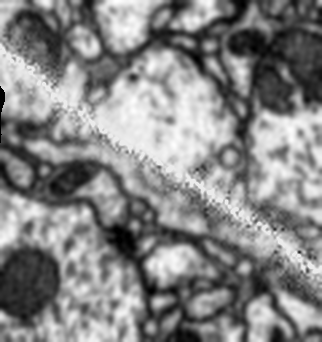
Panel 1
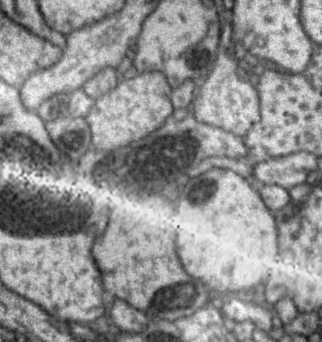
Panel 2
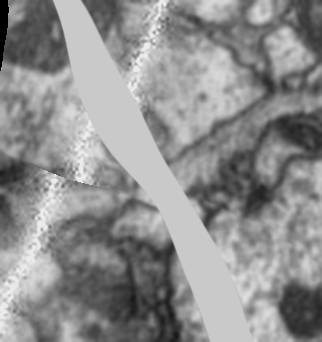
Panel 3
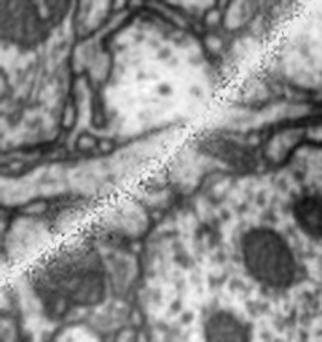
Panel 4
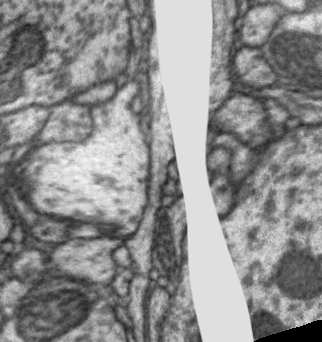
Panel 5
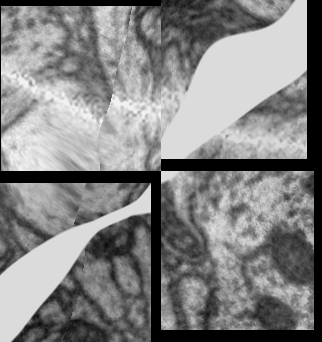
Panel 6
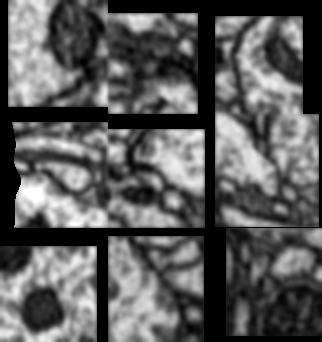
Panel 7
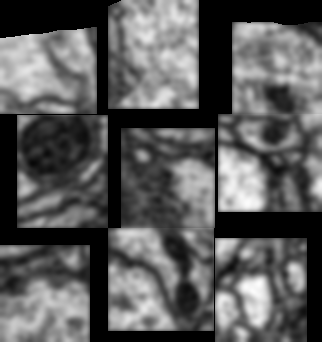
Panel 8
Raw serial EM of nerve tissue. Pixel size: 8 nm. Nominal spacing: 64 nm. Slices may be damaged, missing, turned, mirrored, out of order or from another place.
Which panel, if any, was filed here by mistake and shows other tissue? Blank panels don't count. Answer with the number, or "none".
2

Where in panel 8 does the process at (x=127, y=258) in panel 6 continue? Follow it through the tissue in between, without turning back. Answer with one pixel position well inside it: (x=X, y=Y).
(x=225, y=312)

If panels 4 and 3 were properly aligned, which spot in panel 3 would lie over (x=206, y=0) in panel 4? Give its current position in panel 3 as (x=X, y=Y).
(x=223, y=3)

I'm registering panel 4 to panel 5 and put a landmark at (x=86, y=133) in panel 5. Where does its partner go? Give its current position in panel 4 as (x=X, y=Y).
(x=105, y=78)

